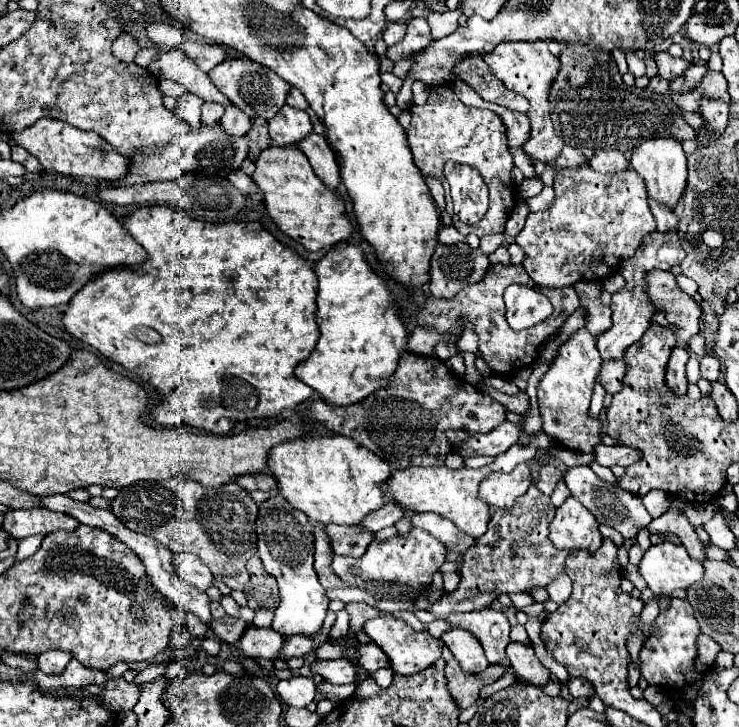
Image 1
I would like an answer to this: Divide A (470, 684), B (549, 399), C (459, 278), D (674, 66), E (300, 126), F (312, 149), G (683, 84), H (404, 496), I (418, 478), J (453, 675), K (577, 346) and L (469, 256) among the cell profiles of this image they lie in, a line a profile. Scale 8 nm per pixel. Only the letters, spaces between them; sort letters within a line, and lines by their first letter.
A J
B K
C L
D
E
F
G
H I

